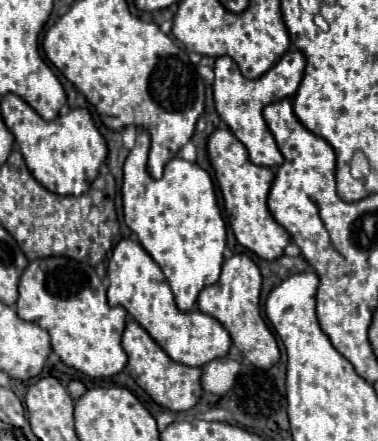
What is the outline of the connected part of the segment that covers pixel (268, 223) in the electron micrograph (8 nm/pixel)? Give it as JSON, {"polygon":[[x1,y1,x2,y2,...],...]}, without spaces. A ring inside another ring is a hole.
{"polygon":[[216,129,210,137,208,137,208,159,210,165,214,169,216,181,220,185,222,191,222,199,224,199,224,209,230,221,230,227,236,235,236,241,252,251,260,259,266,261,274,261,284,253,284,247,290,243,290,235,286,233,286,229,282,229,274,217,268,211,266,205,266,197,274,179,272,169,268,167,260,167,254,165,248,159,246,147,232,135,230,129]]}

